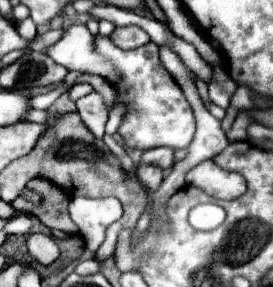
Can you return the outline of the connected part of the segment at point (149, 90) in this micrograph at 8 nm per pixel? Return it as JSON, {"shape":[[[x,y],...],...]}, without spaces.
{"shape":[[[98,36],[96,48],[106,58],[110,58],[112,64],[122,72],[122,88],[126,92],[126,104],[130,104],[130,112],[126,112],[118,130],[124,142],[138,150],[150,150],[158,146],[168,146],[174,150],[188,148],[196,130],[194,114],[180,86],[172,80],[172,76],[162,66],[158,56],[158,46],[154,42],[148,42],[146,46],[126,52],[114,46],[110,38]]]}

